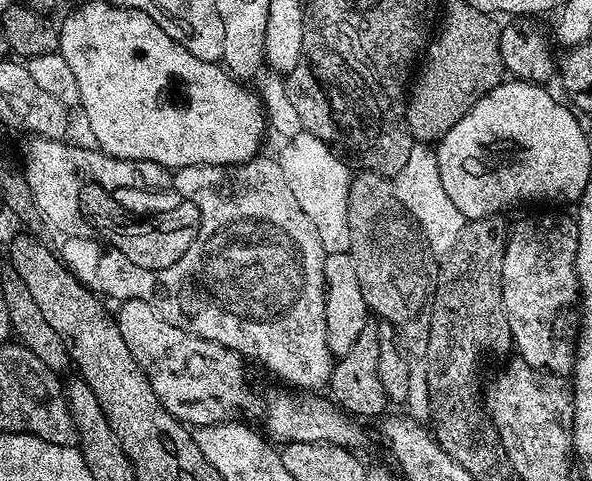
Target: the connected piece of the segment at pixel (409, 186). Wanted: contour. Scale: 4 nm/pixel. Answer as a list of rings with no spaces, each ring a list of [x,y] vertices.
[[[414,142],[411,157],[407,157],[407,165],[403,165],[401,172],[395,177],[395,190],[399,201],[405,204],[414,221],[420,225],[430,251],[438,257],[443,257],[451,249],[451,245],[455,245],[455,237],[459,237],[459,229],[463,229],[467,220],[463,213],[459,213],[459,209],[455,209],[451,197],[447,197],[446,191],[443,190],[443,181],[439,178],[437,152],[432,146]]]

